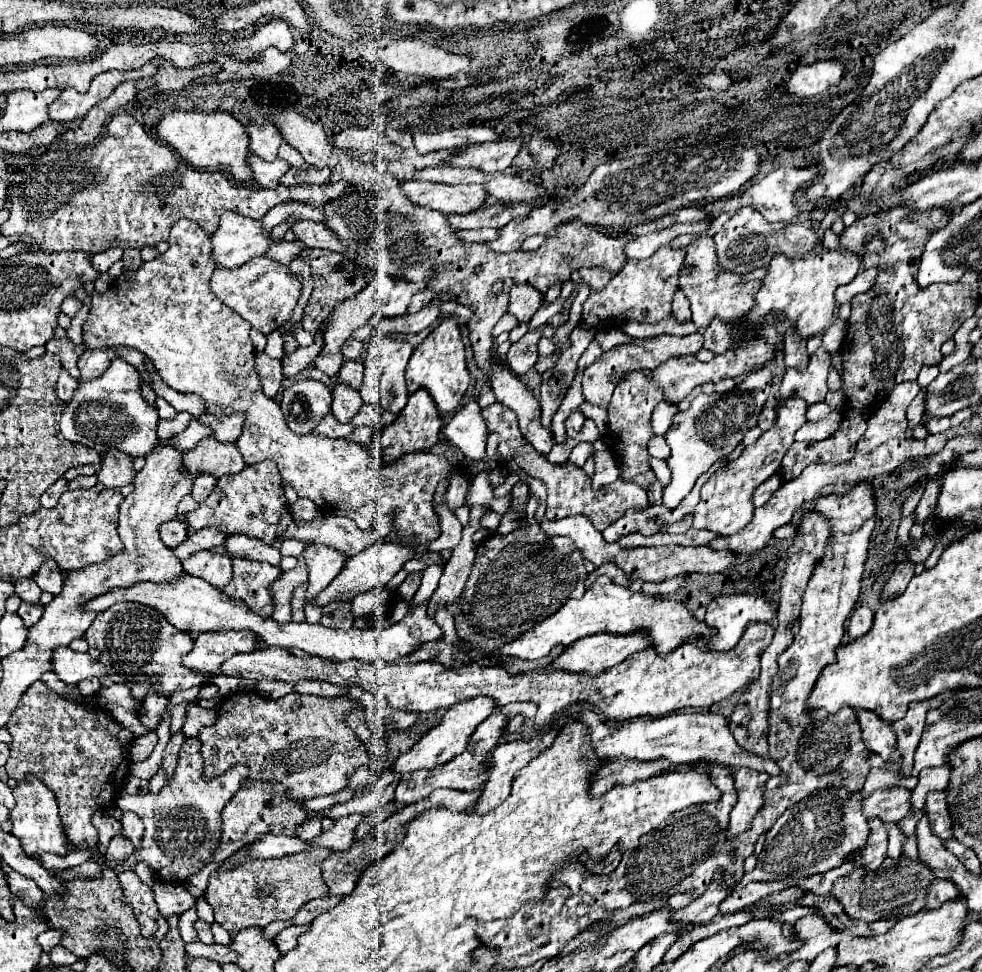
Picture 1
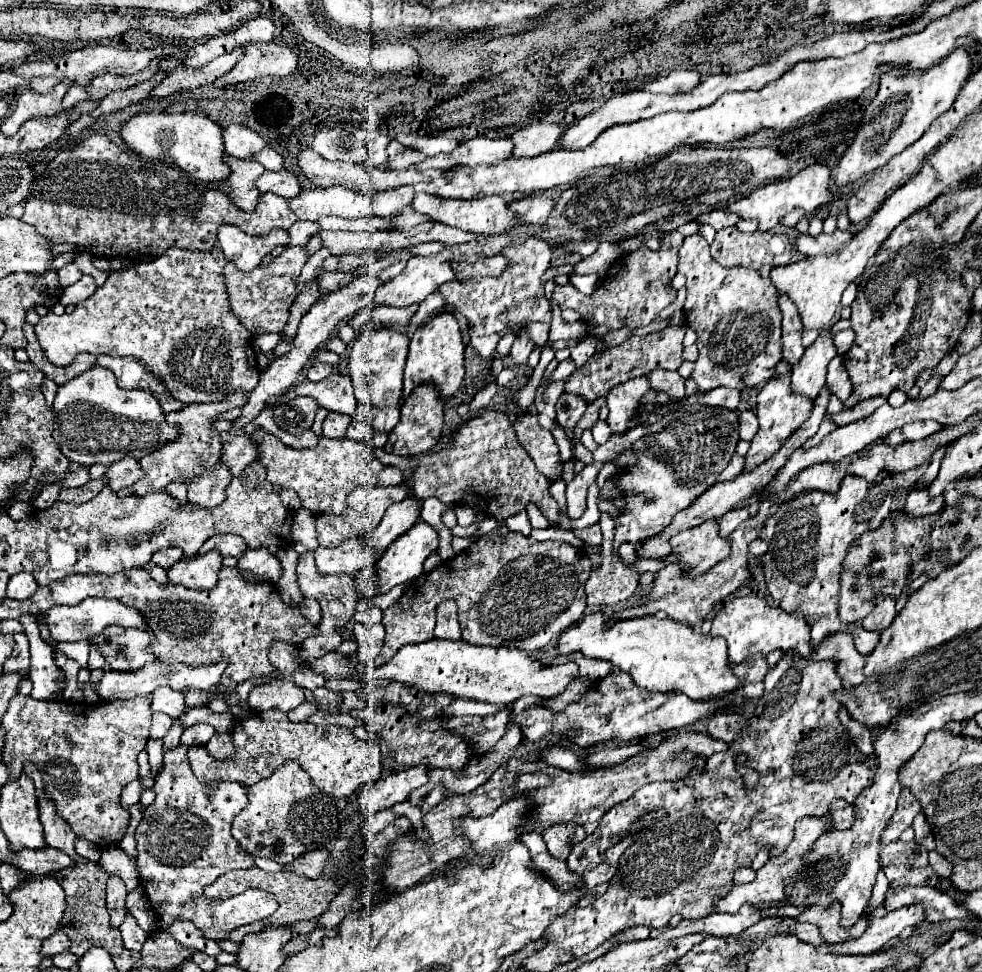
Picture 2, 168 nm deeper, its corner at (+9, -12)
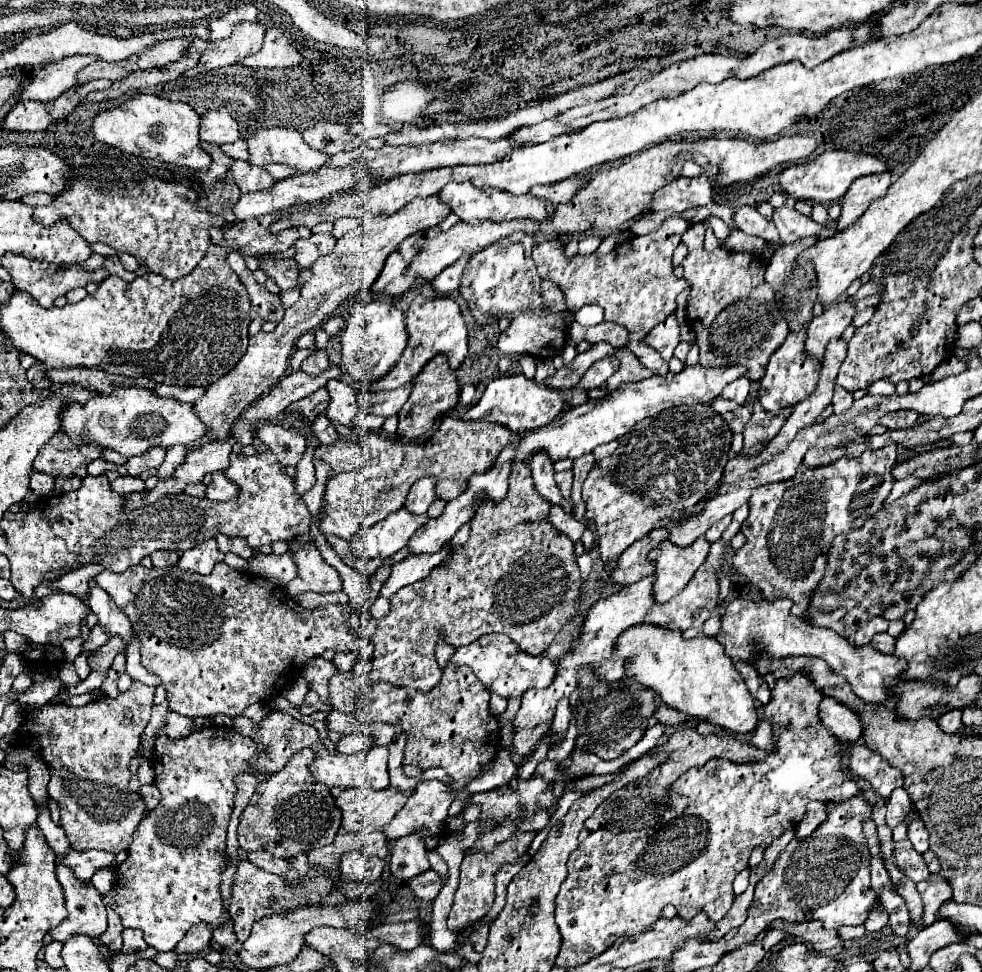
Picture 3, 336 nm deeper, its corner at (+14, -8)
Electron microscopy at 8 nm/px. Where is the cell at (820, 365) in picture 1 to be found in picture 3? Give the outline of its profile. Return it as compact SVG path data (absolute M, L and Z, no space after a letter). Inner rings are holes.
M845 300L829 306L821 316L815 316L807 328L805 356L821 364L829 340L839 338L843 330L851 324L853 316L855 316L855 304L849 304Z

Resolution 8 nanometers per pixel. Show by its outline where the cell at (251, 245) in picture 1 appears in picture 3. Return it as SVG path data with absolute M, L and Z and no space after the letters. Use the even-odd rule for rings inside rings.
M269 214L249 220L243 228L231 228L227 238L237 246L237 252L243 258L283 252L289 246L293 246L293 242L299 238L299 232L297 228L289 228L289 230L281 230L279 234L271 234L267 230L271 220L273 218Z

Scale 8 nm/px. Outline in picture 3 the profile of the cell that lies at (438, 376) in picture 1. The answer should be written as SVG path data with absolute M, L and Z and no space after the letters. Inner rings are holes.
M417 296L411 308L407 310L407 332L409 332L409 344L397 366L377 382L359 384L361 390L393 390L403 384L409 384L423 370L423 366L439 352L447 356L451 370L457 370L467 356L467 328L461 318L461 310L455 304L455 300L447 296L439 296L439 298Z

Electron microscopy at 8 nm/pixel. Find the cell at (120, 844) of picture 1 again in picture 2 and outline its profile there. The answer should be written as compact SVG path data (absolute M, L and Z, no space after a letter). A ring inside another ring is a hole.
M116 876L108 878L108 888L106 888L106 908L110 912L110 922L114 924L114 928L120 928L120 924L124 922L124 898L126 898L128 890L124 886L124 882Z

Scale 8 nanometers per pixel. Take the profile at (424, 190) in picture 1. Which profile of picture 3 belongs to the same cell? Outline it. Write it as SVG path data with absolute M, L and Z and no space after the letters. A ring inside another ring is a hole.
M449 182L447 186L443 186L439 192L437 192L439 200L445 202L451 212L455 216L459 216L461 222L477 222L477 220L493 220L493 222L503 222L503 220L517 220L517 218L531 218L531 220L545 220L553 210L555 206L545 202L545 200L539 200L539 198L533 198L531 194L523 194L523 196L515 196L515 194L509 194L509 192L503 192L503 190L493 190L493 188L487 188L487 190L481 190L481 188L475 188L473 184L469 182L463 182L463 184L457 184L457 182Z

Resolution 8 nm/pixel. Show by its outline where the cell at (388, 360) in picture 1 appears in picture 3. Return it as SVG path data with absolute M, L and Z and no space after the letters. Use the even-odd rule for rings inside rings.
M361 302L355 304L349 312L349 318L345 322L345 330L341 336L341 368L351 376L355 382L375 382L381 380L397 360L401 358L405 344L407 344L407 328L405 328L405 316L397 308L391 306L391 302Z

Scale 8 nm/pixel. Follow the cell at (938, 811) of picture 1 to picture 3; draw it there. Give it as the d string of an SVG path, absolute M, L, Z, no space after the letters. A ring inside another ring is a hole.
M913 816L913 820L909 822L909 840L917 852L923 854L929 850L929 834L919 816Z

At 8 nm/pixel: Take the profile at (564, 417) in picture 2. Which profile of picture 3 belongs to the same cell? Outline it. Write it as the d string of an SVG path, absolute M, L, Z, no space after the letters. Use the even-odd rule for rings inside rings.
M617 358L599 360L599 362L595 362L595 364L585 372L585 376L581 378L581 382L579 382L577 386L583 388L585 392L589 392L589 390L593 390L593 388L599 388L617 368L619 368L619 360L617 360Z

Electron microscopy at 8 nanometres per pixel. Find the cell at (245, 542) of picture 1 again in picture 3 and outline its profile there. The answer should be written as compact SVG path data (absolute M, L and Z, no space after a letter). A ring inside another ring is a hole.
M255 552L255 556L249 558L247 562L253 574L261 574L263 578L267 578L277 586L287 586L297 576L297 568L291 560L291 552L285 552L281 556Z

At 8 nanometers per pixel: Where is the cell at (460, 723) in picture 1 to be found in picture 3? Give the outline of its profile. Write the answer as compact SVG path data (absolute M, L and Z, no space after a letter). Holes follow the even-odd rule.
M349 788L337 796L337 806L343 814L343 826L347 832L373 832L381 830L397 810L413 794L413 788L385 788L385 790L361 790Z

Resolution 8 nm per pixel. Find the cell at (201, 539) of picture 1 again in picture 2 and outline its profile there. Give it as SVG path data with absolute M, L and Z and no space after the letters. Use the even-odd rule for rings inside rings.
M216 534L198 550L198 554L200 552L206 554L210 550L218 550L222 556L240 558L244 554L244 550L246 550L246 542L240 536L234 536L234 534Z

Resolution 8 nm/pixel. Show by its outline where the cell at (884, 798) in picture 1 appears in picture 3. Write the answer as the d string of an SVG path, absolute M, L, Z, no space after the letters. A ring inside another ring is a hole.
M819 800L809 802L807 814L797 826L797 838L809 836L817 826L821 826L821 822L825 822L825 816L827 816L827 804L825 802L819 802Z

